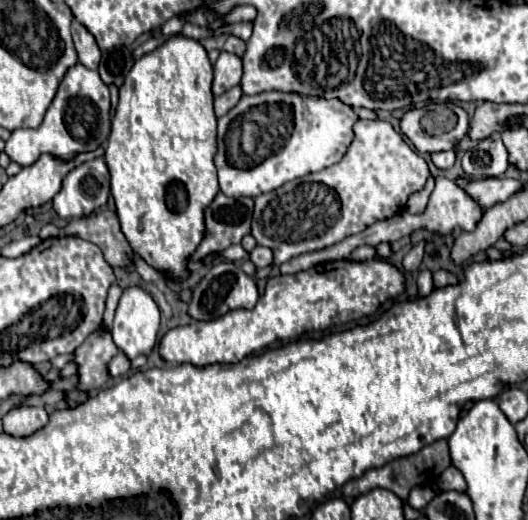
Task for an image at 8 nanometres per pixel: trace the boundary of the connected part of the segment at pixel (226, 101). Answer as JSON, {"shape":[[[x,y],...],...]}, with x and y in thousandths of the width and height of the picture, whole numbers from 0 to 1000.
{"shape":[[[445,163],[438,175],[407,187],[407,221],[419,225],[419,221],[426,221],[434,210],[441,210],[441,206],[453,198],[456,183],[460,183],[456,163]]]}

